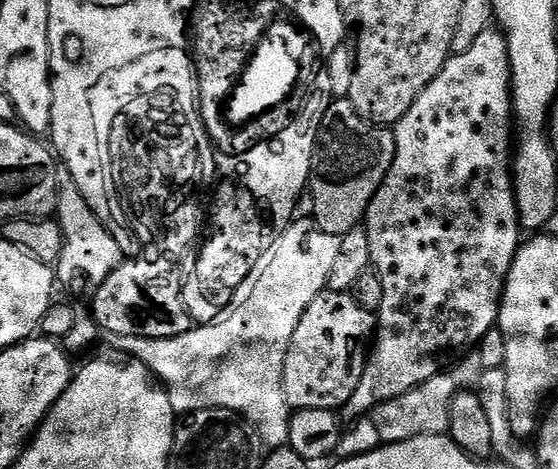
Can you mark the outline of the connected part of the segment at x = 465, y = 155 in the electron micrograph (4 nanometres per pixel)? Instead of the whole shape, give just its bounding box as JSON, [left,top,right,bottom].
[338,28,522,424]

